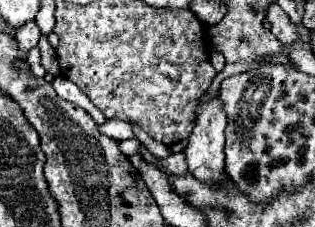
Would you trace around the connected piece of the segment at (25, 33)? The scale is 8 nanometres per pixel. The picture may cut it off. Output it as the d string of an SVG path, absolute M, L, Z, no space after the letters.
M34 21L26 23L24 27L20 27L16 31L16 39L18 39L18 51L22 51L22 57L28 57L28 51L34 49L38 45L38 39L40 39L40 29Z

